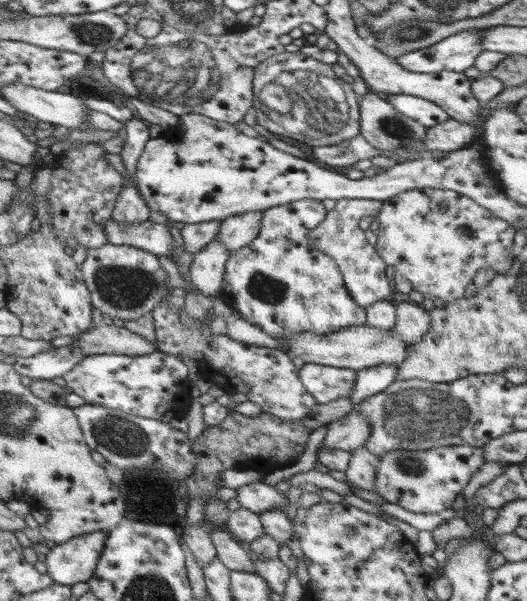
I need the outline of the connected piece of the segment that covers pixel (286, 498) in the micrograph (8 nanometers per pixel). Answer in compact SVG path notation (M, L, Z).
M255 482L244 485L238 490L238 500L242 507L261 514L274 509L285 510L290 506L290 495L283 493L273 485L265 482Z

